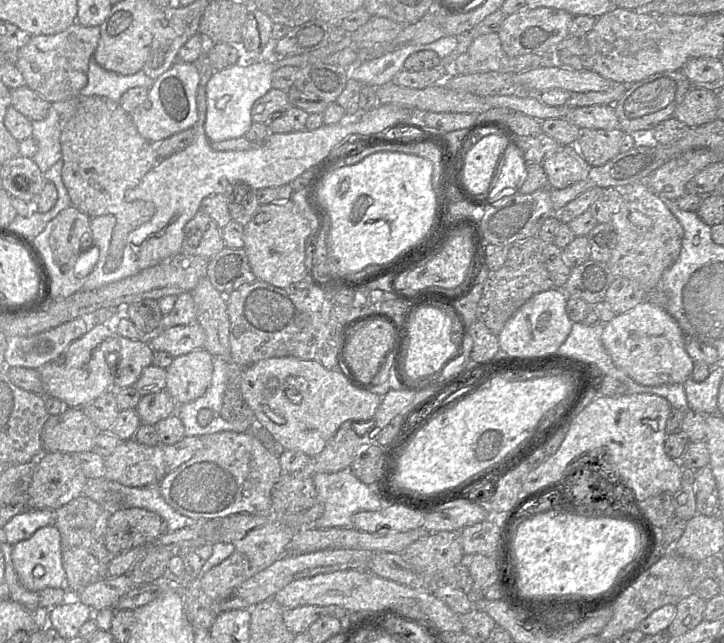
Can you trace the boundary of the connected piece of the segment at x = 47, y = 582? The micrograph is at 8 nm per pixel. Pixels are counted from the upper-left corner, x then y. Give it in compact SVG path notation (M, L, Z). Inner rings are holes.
M54 525L38 529L30 538L13 545L12 562L20 583L28 590L65 588L66 572L62 564L61 533Z

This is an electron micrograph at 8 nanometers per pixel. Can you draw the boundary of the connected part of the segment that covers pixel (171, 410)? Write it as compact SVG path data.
M166 390L142 396L135 410L141 424L155 425L176 413L178 404Z

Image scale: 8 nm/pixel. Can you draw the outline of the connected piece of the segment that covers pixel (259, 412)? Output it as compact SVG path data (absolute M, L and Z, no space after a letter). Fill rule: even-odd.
M272 357L243 369L240 390L258 427L281 450L318 455L345 422L370 421L382 396L355 383L339 370L328 370L314 360Z

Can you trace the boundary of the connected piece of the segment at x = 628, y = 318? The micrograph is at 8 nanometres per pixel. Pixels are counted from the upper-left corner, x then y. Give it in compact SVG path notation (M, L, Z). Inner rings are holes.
M646 299L630 311L616 315L605 324L602 332L602 343L614 364L637 383L643 386L683 385L691 379L694 369L694 361L685 348L685 337L679 324L667 310Z

